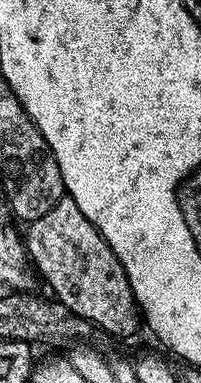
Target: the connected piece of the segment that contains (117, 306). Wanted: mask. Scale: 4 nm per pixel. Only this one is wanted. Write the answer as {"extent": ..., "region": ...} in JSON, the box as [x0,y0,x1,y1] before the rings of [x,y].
{"extent":[26,194,142,337],"region":[[[65,194],[55,206],[46,210],[42,218],[27,225],[26,247],[28,259],[35,271],[44,275],[52,287],[51,295],[68,307],[73,316],[81,316],[108,333],[109,337],[132,336],[142,324],[142,313],[137,305],[126,270],[110,250],[106,238],[78,210],[78,202]]]}

